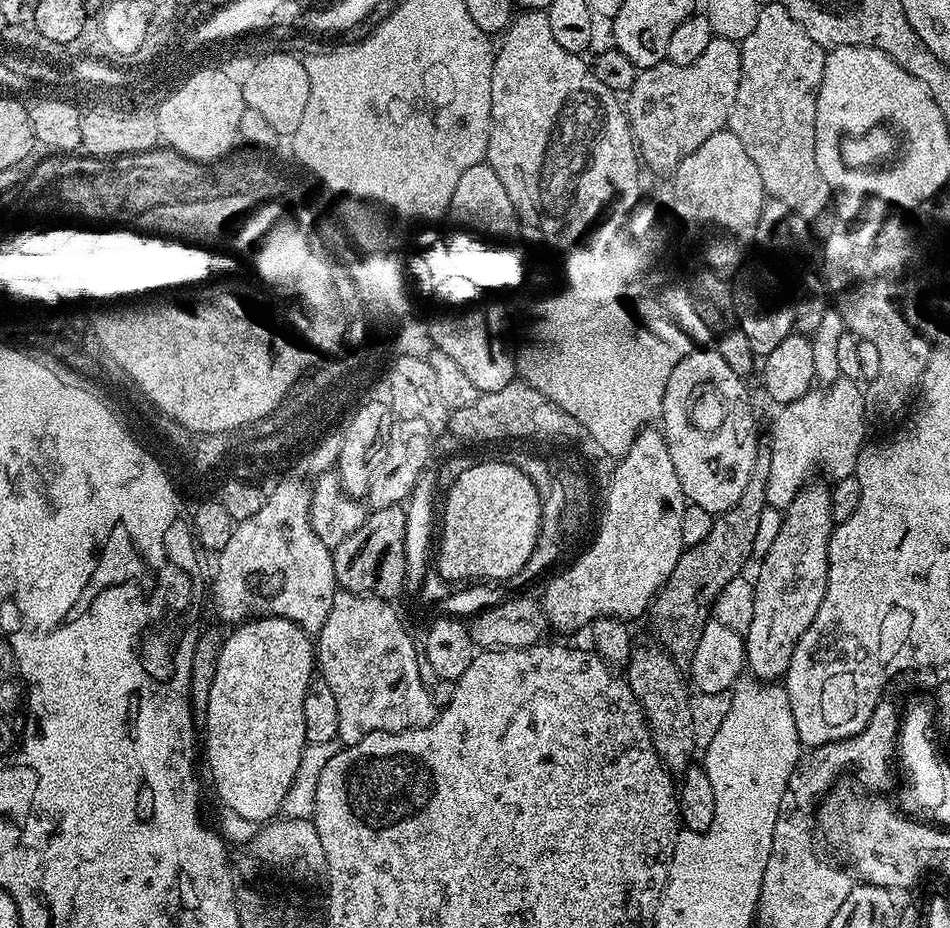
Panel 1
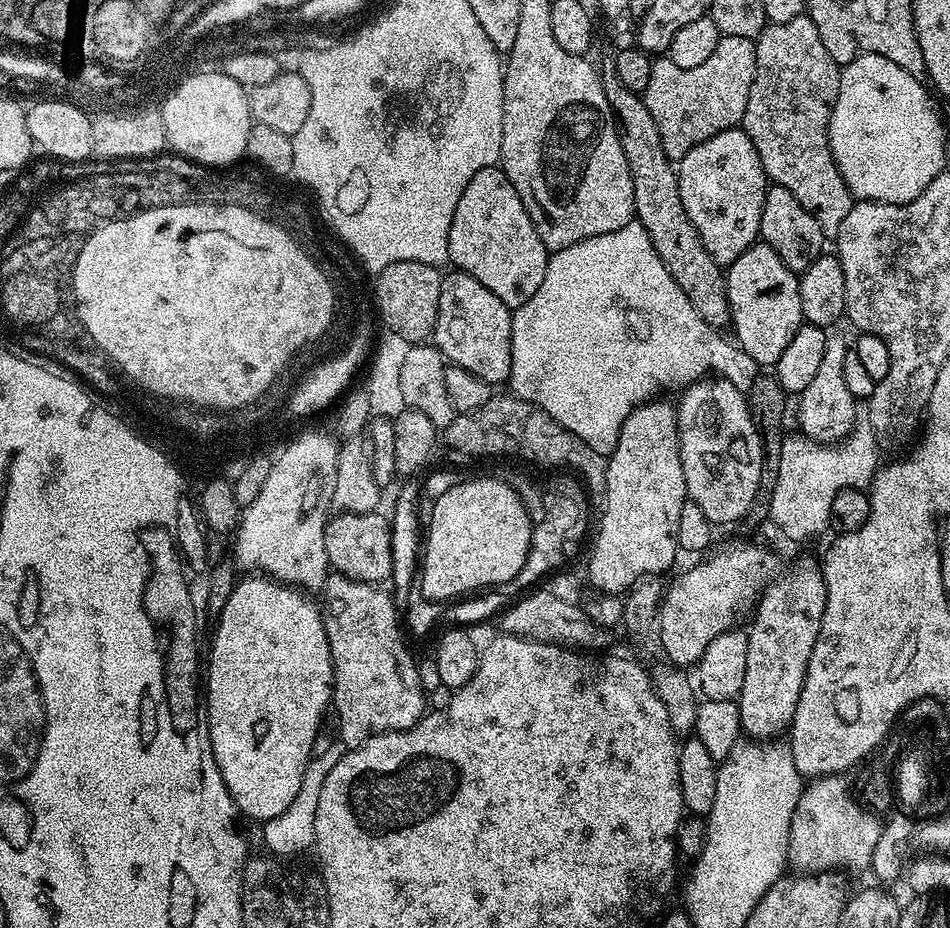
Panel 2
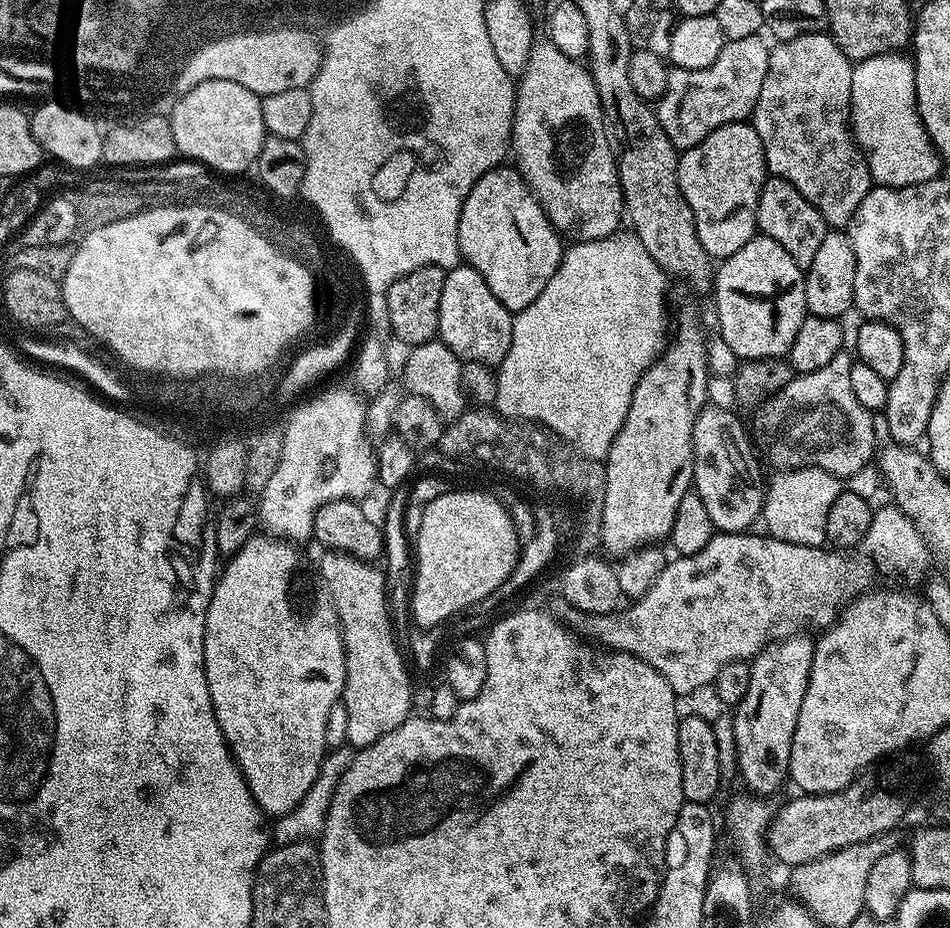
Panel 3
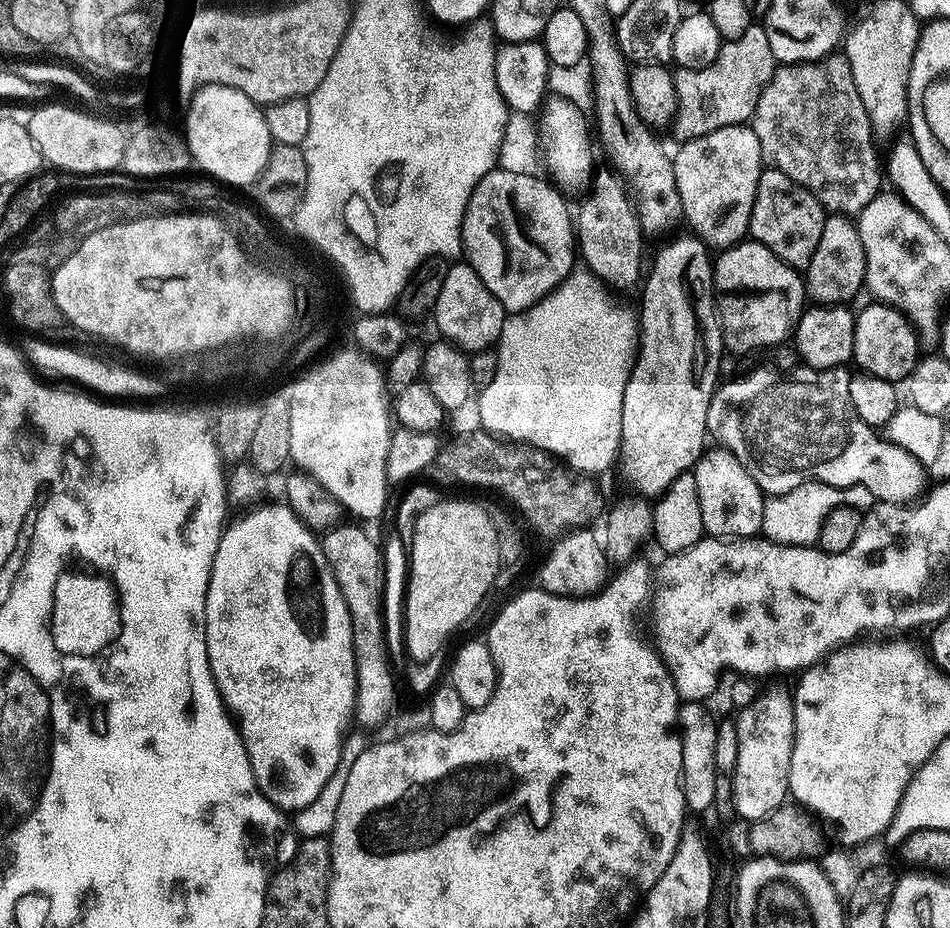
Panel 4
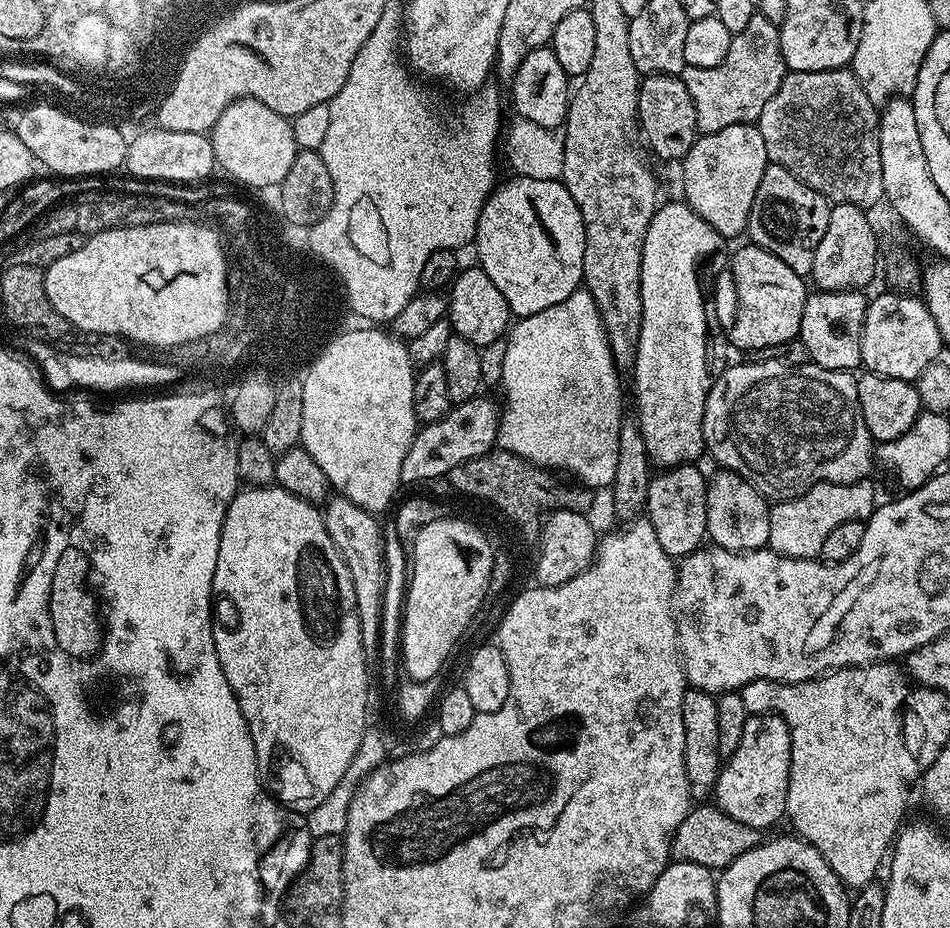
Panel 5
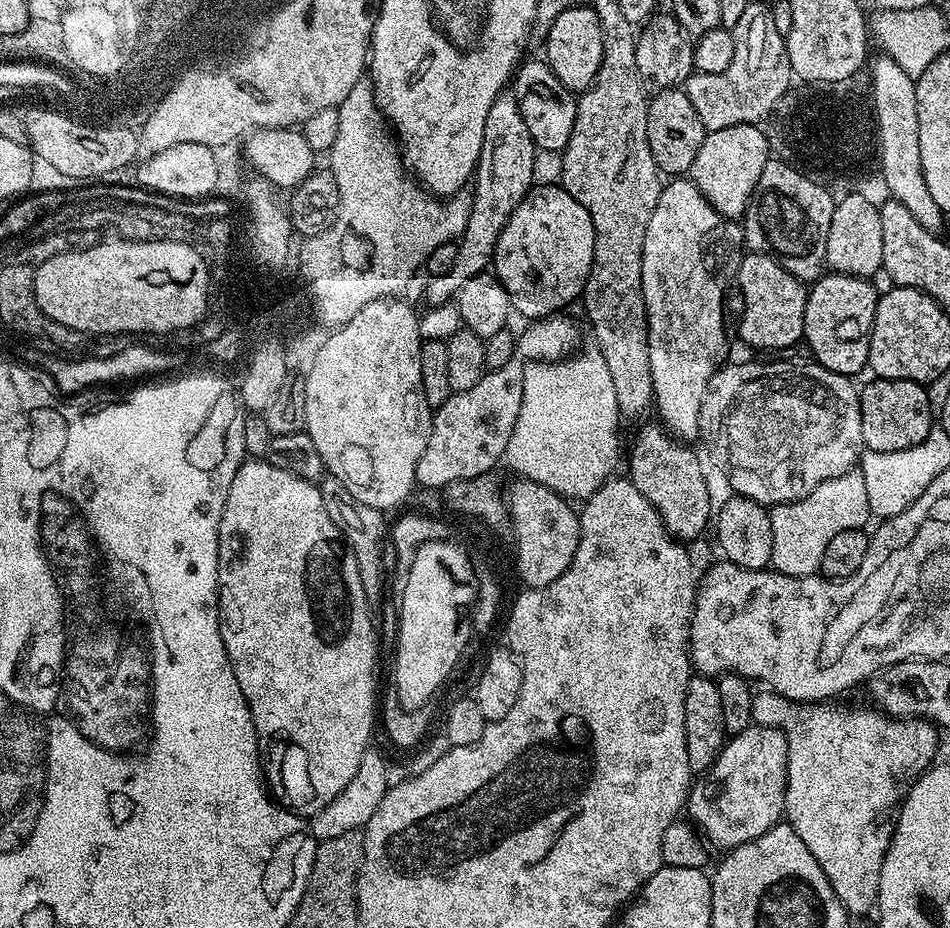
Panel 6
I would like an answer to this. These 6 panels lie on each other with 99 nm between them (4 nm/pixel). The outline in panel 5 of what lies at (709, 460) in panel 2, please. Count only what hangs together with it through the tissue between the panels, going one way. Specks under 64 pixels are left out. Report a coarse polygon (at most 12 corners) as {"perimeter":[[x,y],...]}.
{"perimeter":[[739,472],[708,480],[707,539],[756,552],[770,538],[770,504]]}

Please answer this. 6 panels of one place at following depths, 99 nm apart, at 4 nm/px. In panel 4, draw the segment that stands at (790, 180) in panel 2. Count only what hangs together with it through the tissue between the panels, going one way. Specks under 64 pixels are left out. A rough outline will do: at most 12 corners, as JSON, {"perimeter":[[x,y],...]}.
{"perimeter":[[850,62],[780,64],[765,165],[855,217],[882,160]]}

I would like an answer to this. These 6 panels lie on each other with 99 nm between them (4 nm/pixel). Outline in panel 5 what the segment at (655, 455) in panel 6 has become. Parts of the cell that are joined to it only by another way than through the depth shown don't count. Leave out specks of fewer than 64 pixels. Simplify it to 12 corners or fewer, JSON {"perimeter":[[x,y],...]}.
{"perimeter":[[695,463],[657,471],[646,519],[673,558],[708,535],[708,480]]}

